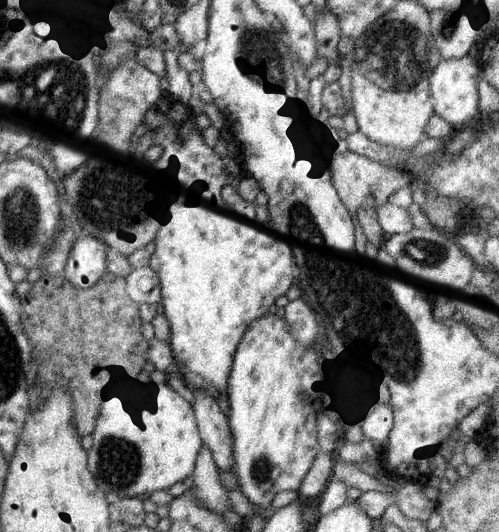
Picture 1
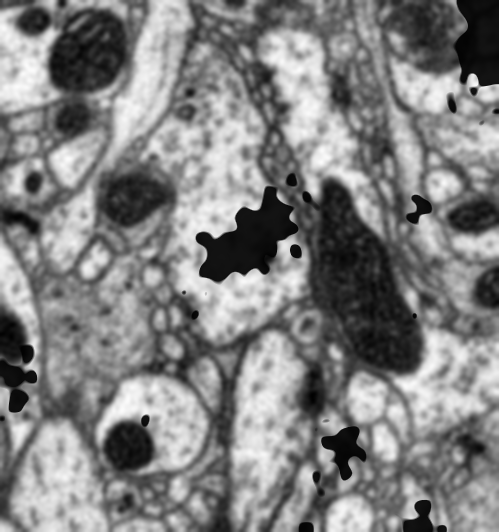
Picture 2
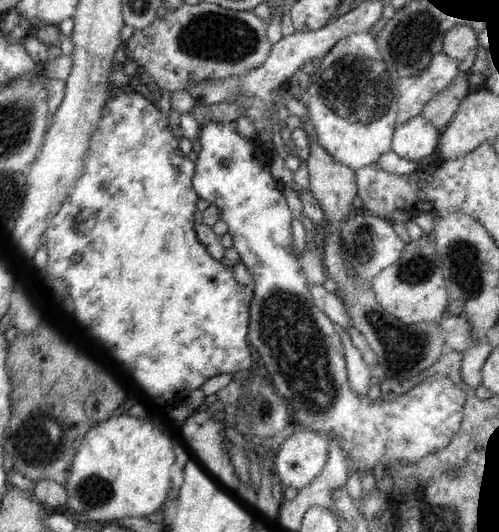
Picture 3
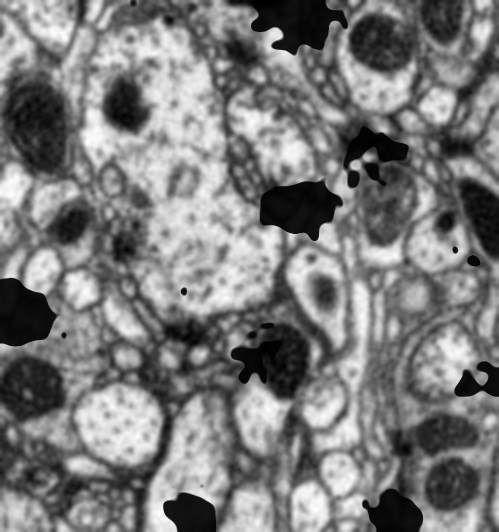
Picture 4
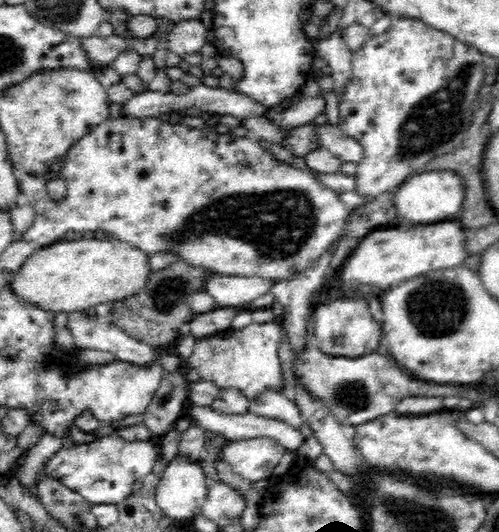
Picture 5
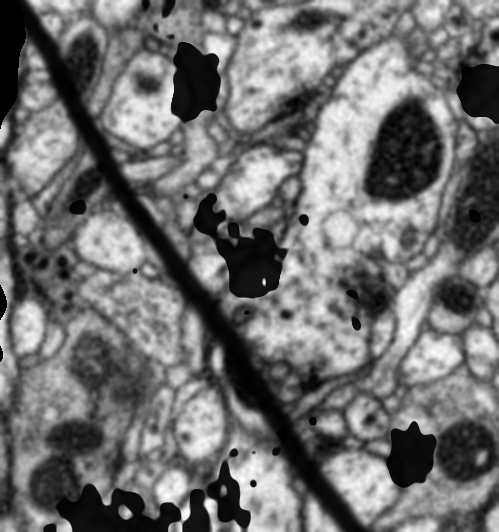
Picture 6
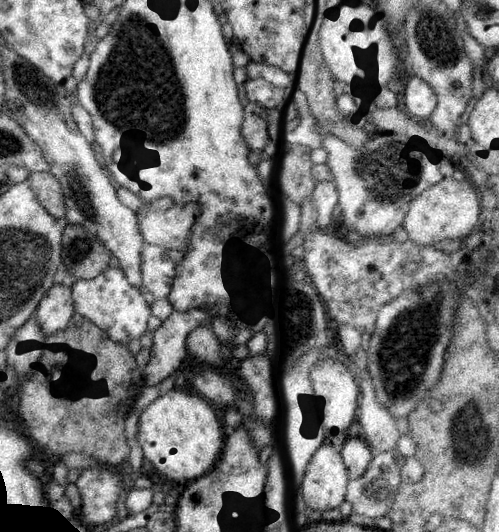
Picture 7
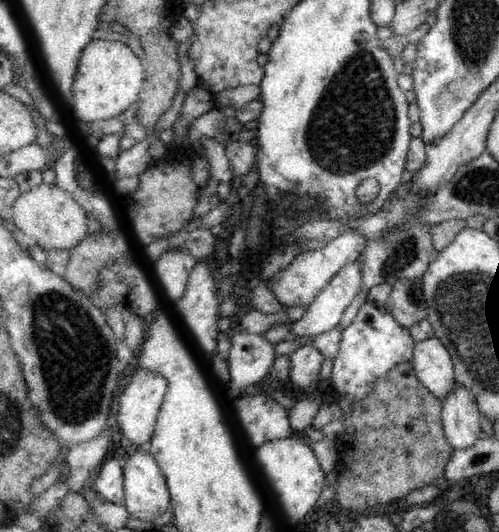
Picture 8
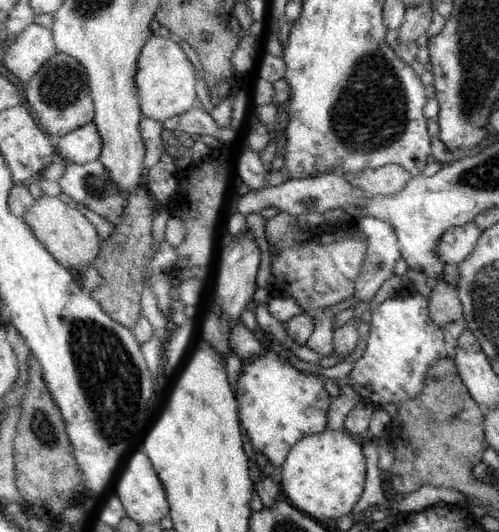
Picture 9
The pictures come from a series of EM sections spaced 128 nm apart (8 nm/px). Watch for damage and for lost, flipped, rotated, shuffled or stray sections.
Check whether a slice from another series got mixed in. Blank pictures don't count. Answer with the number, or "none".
5

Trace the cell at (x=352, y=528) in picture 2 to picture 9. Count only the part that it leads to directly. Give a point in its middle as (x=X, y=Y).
(x=141, y=491)

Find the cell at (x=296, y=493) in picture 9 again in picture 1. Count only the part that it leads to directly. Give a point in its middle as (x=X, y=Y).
(x=145, y=439)

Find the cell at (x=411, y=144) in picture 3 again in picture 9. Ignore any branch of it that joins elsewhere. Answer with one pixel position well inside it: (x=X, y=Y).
(x=83, y=145)

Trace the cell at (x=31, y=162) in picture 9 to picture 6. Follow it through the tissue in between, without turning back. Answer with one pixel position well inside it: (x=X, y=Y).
(x=39, y=154)

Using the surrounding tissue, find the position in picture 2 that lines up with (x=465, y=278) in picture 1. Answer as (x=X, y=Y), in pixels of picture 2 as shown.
(x=495, y=250)

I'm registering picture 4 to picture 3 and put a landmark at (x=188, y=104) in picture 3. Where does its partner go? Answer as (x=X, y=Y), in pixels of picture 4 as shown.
(x=226, y=43)

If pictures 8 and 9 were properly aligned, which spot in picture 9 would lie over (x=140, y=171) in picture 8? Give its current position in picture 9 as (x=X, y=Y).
(x=200, y=172)

